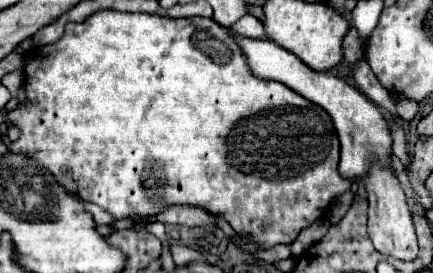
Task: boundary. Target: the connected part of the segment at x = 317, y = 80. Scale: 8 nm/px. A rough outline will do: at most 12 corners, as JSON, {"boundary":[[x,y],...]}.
{"boundary":[[239,42],[255,76],[281,82],[333,118],[339,174],[367,158],[393,168],[379,108],[333,72],[315,72],[275,42]]}

